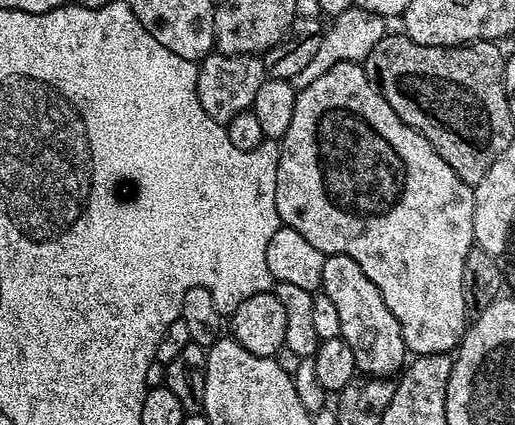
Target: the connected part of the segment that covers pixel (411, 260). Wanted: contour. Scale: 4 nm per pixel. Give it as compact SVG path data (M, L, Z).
M340 60L333 64L320 78L316 78L310 84L301 85L296 98L296 110L292 110L292 123L280 141L278 153L278 169L276 170L276 210L278 219L283 225L296 234L301 234L316 246L325 256L350 256L368 278L380 290L380 298L384 298L384 306L392 310L396 322L400 322L400 334L404 334L407 353L414 356L427 356L428 354L450 354L466 336L468 316L466 320L466 288L464 282L464 262L468 258L470 249L475 247L474 227L472 226L472 214L474 213L474 190L469 184L465 184L436 154L436 150L414 128L409 128L399 116L394 113L392 106L388 106L381 91L372 83L371 73L367 72L361 63L352 60Z

